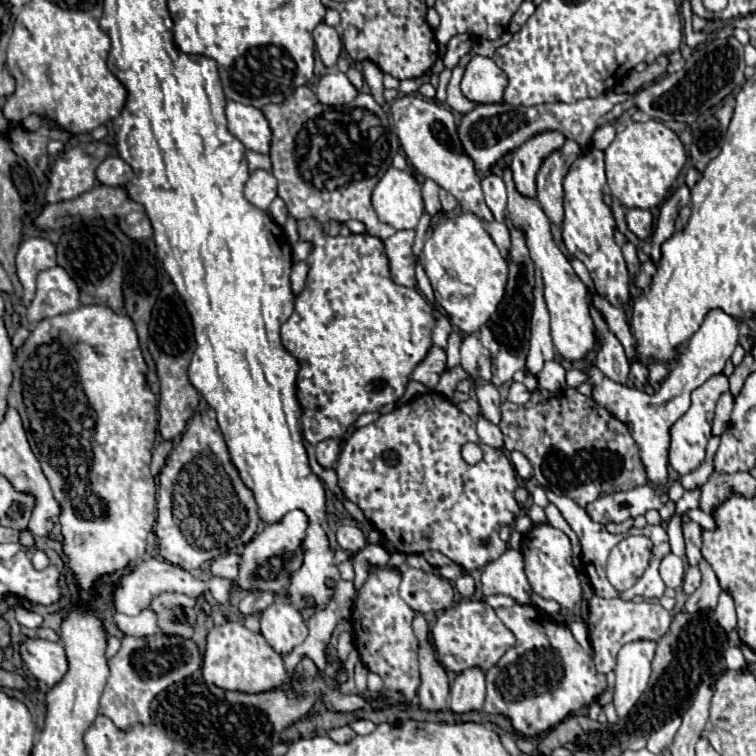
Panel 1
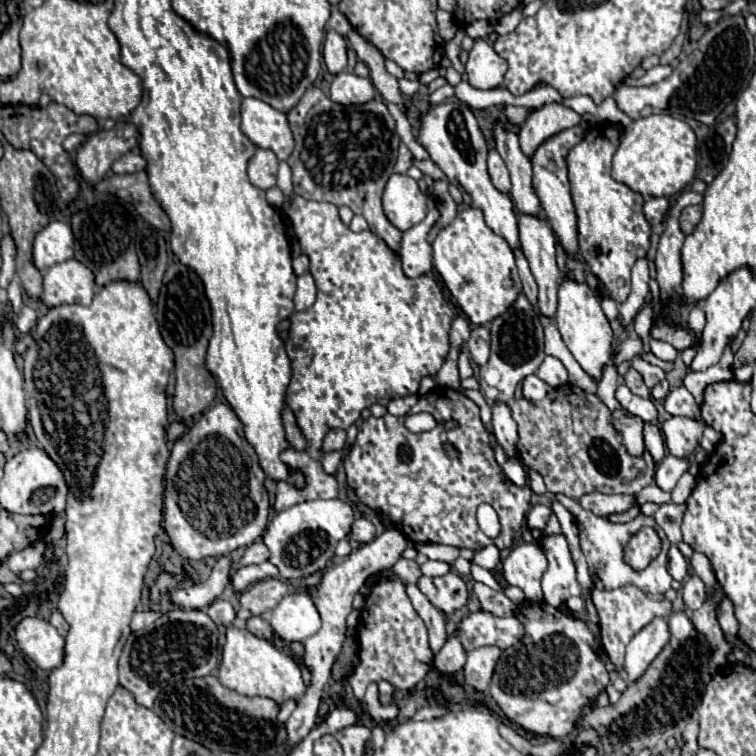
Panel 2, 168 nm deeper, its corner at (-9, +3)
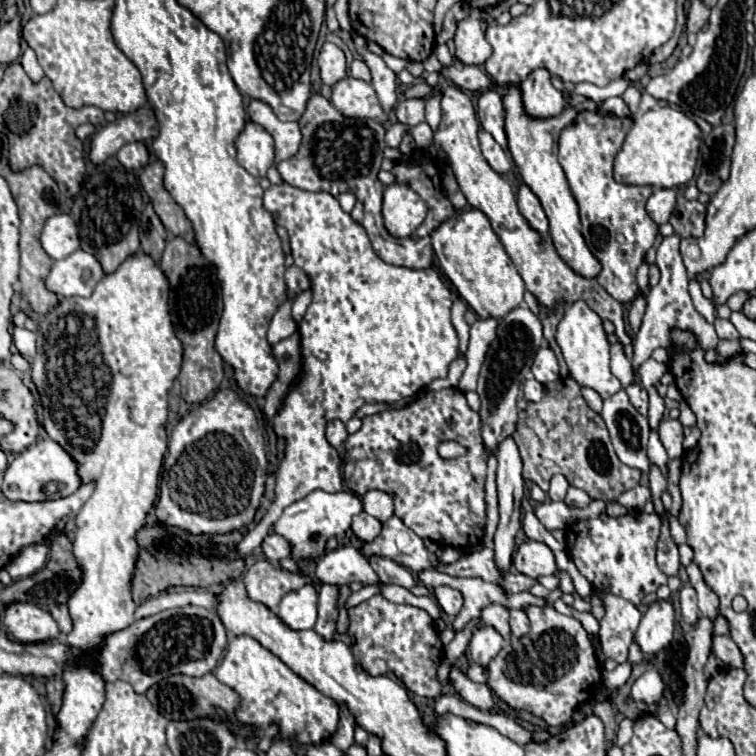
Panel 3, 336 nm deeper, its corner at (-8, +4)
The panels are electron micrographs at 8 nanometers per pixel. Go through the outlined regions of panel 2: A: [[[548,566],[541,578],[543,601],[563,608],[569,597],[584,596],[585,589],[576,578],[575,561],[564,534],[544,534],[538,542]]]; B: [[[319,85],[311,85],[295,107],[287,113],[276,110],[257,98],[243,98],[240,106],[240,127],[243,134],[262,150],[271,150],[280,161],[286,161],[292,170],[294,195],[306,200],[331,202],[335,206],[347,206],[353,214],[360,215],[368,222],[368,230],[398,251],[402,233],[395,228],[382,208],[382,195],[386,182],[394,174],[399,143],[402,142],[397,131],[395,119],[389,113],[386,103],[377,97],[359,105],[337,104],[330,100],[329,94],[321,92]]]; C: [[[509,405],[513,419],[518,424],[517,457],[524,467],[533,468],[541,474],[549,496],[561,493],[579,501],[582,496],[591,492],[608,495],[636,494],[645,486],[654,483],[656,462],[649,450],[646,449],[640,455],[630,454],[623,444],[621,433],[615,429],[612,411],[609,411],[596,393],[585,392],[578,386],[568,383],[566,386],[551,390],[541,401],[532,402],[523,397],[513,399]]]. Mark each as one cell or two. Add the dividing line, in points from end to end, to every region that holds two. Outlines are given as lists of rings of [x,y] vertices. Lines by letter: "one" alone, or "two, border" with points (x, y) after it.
A: one
B: two, border (286, 113), (286, 120), (293, 138), (293, 146), (286, 161)
C: one

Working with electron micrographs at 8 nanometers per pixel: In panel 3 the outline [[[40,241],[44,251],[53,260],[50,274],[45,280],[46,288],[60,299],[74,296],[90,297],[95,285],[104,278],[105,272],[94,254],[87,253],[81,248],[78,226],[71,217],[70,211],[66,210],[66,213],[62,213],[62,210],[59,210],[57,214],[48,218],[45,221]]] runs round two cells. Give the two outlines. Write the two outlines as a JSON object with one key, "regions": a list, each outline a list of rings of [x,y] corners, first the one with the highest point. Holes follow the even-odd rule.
{"regions":[[[[70,211],[52,215],[45,221],[40,236],[42,248],[52,260],[59,260],[69,257],[71,253],[81,249],[78,226],[71,217]]],[[[81,248],[69,257],[53,260],[45,285],[60,299],[74,296],[88,298],[104,275],[102,264],[94,254]]]]}

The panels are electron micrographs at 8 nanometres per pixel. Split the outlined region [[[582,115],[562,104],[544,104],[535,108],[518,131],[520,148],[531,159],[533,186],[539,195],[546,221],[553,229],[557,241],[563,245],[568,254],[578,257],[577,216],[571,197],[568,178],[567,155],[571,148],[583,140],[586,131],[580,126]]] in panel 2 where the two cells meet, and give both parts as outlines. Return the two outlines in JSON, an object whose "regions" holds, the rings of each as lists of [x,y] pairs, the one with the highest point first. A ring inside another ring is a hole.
{"regions":[[[[550,103],[535,108],[518,130],[521,151],[527,158],[533,158],[539,146],[555,134],[580,125],[581,118],[582,115],[562,104]]],[[[580,125],[563,130],[545,141],[539,149],[535,151],[531,159],[533,170],[533,186],[539,195],[541,207],[546,215],[546,221],[553,229],[557,241],[563,245],[568,254],[578,257],[578,229],[577,216],[573,199],[571,197],[570,182],[568,178],[567,155],[571,148],[577,146],[583,140],[586,131]]]]}

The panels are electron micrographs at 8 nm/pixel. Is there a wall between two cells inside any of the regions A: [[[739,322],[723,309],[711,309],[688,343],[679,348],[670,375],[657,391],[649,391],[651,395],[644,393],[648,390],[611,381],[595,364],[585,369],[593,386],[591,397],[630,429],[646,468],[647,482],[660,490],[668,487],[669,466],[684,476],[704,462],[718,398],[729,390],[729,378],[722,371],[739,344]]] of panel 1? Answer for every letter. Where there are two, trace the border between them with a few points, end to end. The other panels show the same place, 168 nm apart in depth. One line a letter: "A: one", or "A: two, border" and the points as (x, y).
A: two, border (722, 373), (709, 376), (689, 395), (689, 407), (669, 427), (669, 465)

